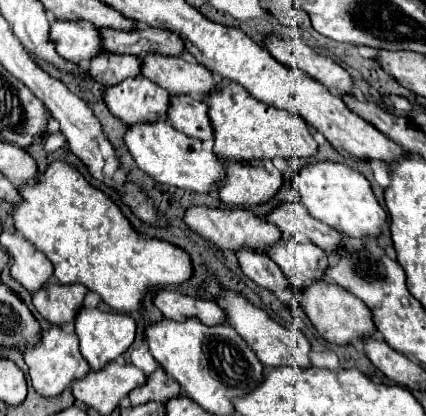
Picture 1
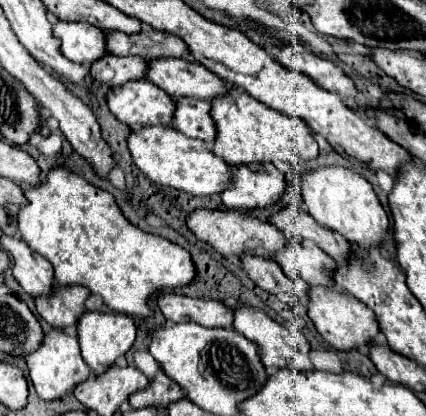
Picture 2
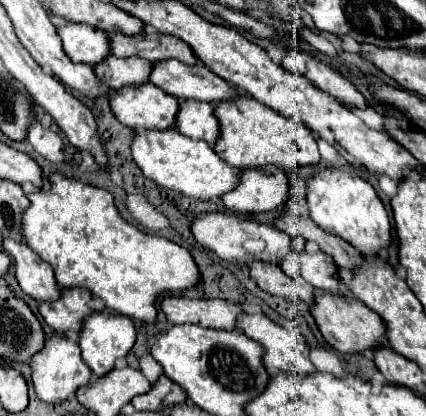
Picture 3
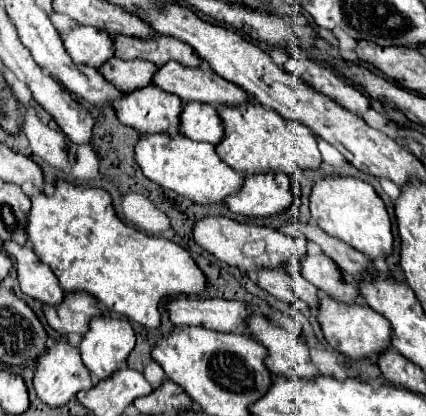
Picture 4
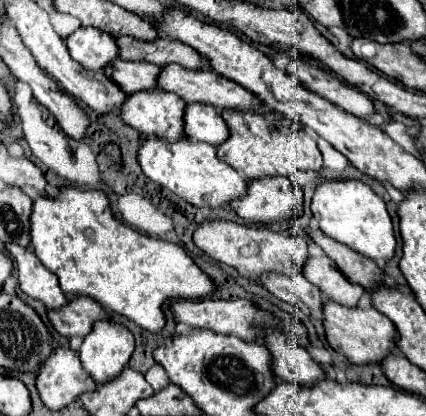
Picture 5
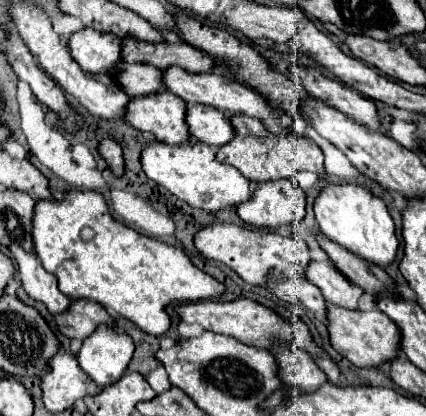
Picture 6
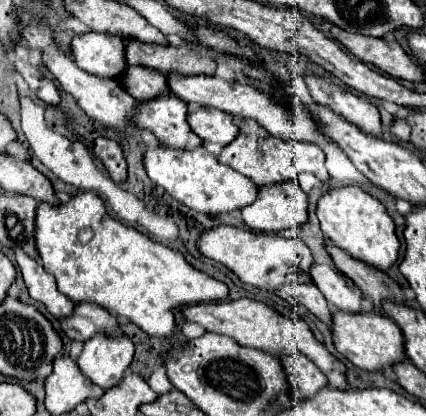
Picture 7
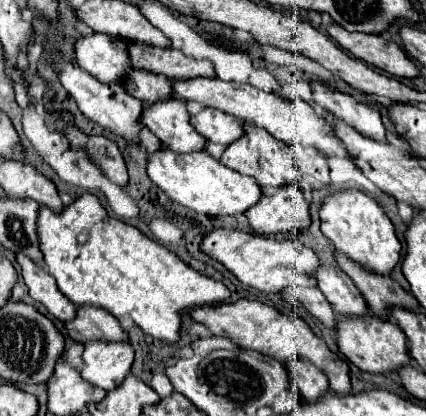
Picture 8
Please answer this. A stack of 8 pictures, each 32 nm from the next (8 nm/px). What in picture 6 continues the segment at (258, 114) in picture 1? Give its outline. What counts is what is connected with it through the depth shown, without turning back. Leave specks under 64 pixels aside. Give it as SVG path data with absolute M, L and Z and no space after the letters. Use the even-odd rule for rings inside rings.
M228 116L234 124L234 138L220 146L216 158L224 164L234 166L244 178L252 182L268 182L278 178L292 178L294 172L310 170L318 176L324 176L324 156L316 142L308 136L296 136L294 132L288 134L272 134L264 128L260 118L250 116Z

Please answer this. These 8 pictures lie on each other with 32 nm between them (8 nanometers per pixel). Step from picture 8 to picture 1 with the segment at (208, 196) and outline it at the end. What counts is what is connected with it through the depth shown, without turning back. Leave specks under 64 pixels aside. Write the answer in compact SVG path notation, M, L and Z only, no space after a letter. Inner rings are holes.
M170 122L132 124L124 134L124 144L128 144L128 150L136 160L138 168L160 184L178 186L192 192L210 192L210 190L218 190L216 180L224 176L220 158L212 150L206 150L200 140L190 138L178 132L176 128L172 128Z

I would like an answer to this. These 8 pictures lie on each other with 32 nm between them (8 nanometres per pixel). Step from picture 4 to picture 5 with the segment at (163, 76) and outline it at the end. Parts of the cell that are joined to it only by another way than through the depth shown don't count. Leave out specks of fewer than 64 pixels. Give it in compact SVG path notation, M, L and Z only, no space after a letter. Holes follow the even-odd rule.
M168 64L164 66L164 70L160 70L160 76L158 76L158 88L166 90L166 92L174 92L178 94L186 104L192 104L192 102L202 102L202 104L212 104L214 108L222 110L222 108L230 108L230 110L252 110L252 108L264 108L260 104L260 100L250 94L246 88L242 88L240 84L232 82L232 80L226 80L224 76L216 74L214 70L188 70L188 68L182 68L178 64Z

